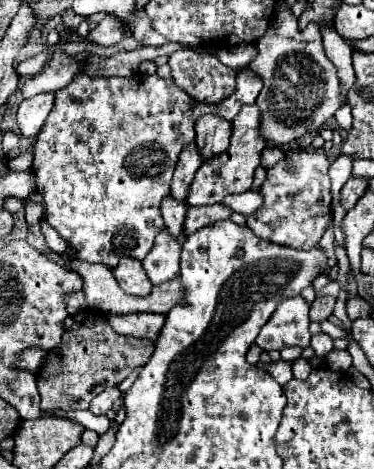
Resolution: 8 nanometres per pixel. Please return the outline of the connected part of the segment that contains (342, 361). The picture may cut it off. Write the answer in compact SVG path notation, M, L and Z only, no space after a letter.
M332 350L332 352L326 356L326 364L328 364L332 370L342 370L342 372L346 372L346 370L352 366L352 356L348 354L348 350Z

